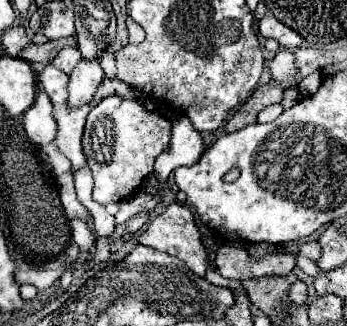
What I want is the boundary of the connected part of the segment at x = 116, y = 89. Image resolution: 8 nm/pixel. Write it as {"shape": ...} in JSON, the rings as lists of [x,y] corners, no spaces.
{"shape":[[[103,79],[101,87],[97,89],[97,95],[93,97],[91,107],[95,107],[101,99],[105,99],[107,95],[119,95],[119,97],[127,97],[127,99],[137,99],[137,95],[133,93],[133,89],[129,89],[125,83],[121,83],[119,79]]]}

